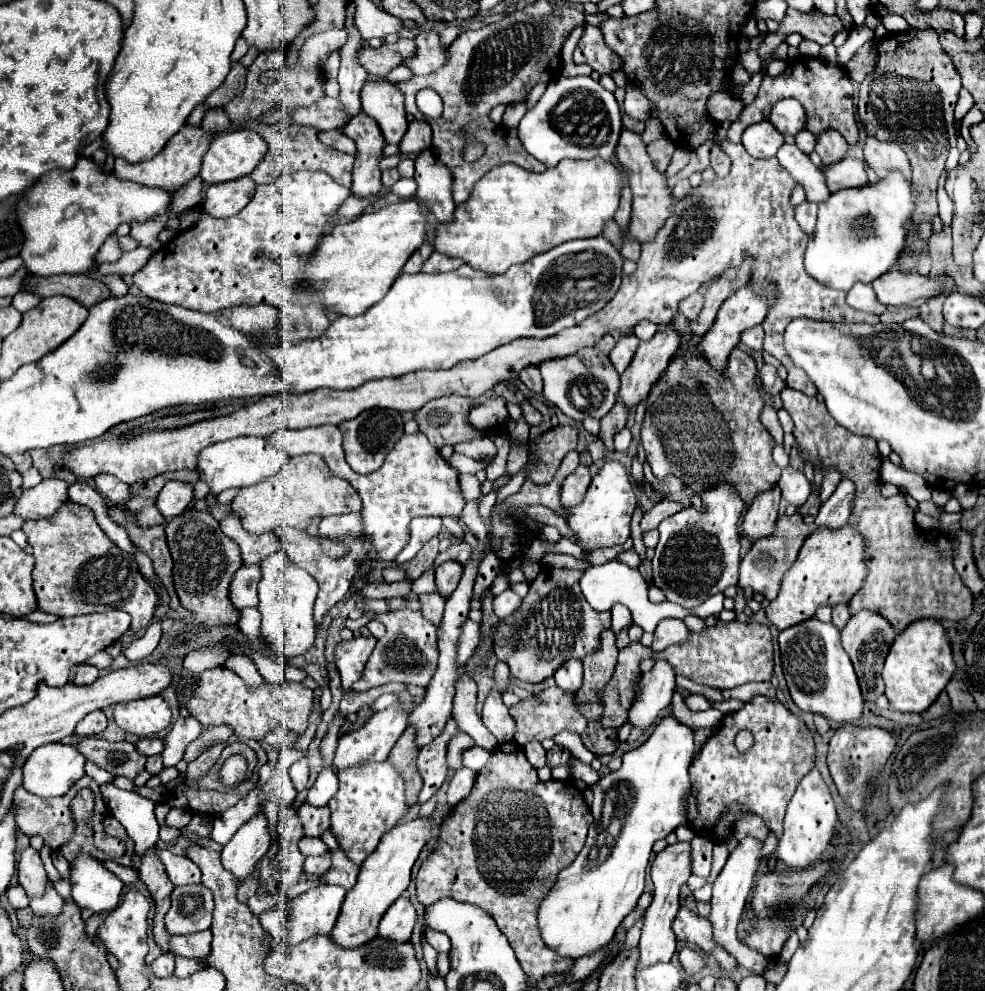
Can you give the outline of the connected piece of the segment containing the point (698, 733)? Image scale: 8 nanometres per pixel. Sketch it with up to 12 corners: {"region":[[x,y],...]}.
{"region":[[713,728],[695,730],[695,754],[715,734]]}

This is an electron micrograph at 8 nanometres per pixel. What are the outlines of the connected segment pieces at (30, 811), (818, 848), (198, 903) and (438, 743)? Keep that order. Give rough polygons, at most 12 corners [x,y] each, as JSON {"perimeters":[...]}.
{"perimeters":[[[89,776],[61,798],[17,788],[17,824],[57,852],[75,834],[71,800],[81,786],[99,790]],[[819,770],[797,786],[775,858],[821,862],[837,810]],[[203,884],[177,886],[165,928],[211,928],[213,896]],[[453,716],[443,732],[419,752],[423,790],[427,802],[445,782],[447,746],[459,732]]]}

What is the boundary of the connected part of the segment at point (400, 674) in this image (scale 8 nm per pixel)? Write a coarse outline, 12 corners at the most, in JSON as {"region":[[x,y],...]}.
{"region":[[409,608],[371,612],[387,634],[353,690],[429,686],[437,628]]}

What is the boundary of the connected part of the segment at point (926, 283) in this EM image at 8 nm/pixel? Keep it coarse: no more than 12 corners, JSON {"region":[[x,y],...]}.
{"region":[[889,270],[873,282],[879,302],[907,306],[957,292],[945,276]]}

